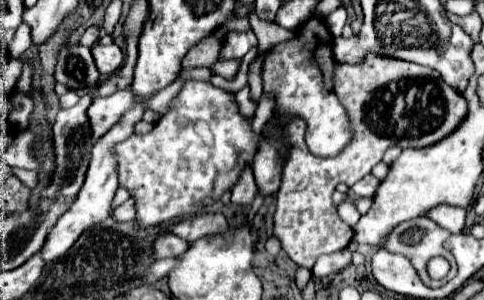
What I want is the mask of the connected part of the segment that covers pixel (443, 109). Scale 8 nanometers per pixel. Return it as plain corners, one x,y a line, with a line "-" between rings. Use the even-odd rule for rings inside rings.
374,51
366,53
362,63
358,63
358,65
336,63
332,81
334,81
334,93
336,93
338,101
344,105
348,119
352,123
352,133
354,133
350,145
346,145
346,149
342,149
336,157
316,157
308,151
308,147
304,143
304,131
306,131
307,125
300,117
298,119
292,117
290,121
286,121
282,125
270,121
262,129
262,135
266,135
266,133
268,135
284,135
284,139
288,141
288,157
286,157
284,169
282,169
282,185
276,195
274,235
280,239
282,249
288,253
288,257
296,265
306,267
306,269
312,269
314,261
320,255
342,251
352,241
352,235
354,235
352,227
340,219
340,215
332,203
332,193
338,183
348,183
348,187
352,187
356,181
360,181
364,175
368,175
376,163
382,161
384,151
392,145
406,149
406,147
428,147
434,141
438,143
438,139
446,137
466,115
464,97
458,91
454,91
448,83
444,83
442,77
438,75
438,71
410,63
410,61
384,57

